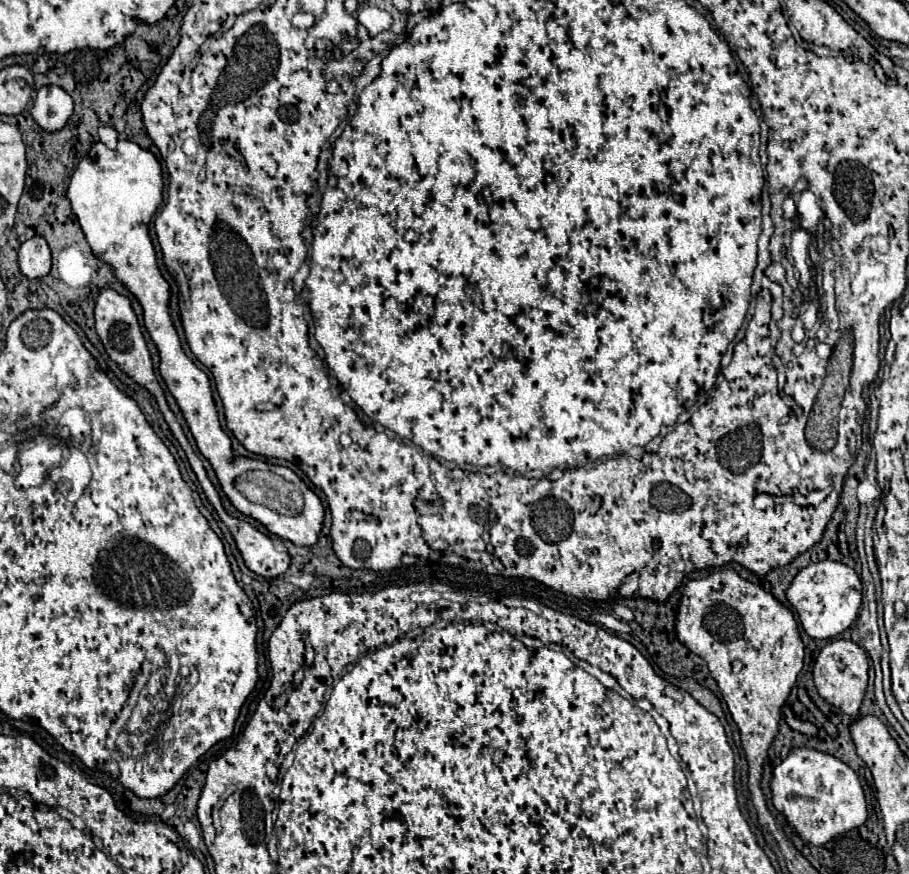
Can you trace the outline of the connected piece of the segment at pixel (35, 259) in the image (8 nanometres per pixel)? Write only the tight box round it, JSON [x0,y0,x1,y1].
[19,236,51,278]

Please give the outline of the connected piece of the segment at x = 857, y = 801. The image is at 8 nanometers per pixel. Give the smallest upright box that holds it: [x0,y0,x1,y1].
[771,748,867,846]

